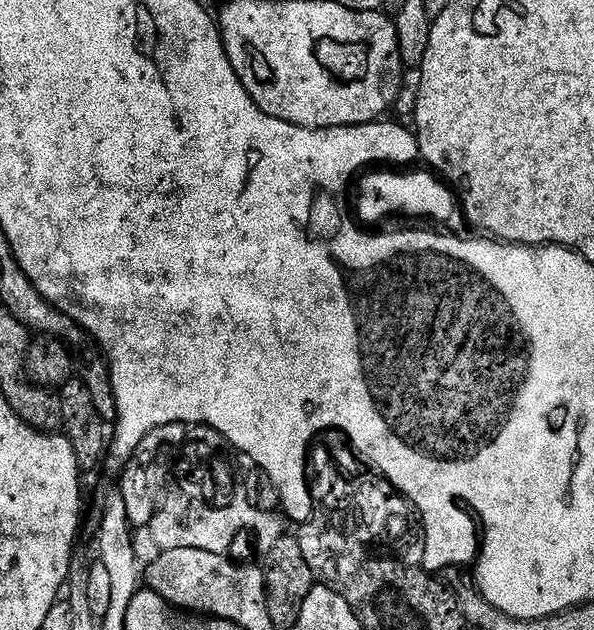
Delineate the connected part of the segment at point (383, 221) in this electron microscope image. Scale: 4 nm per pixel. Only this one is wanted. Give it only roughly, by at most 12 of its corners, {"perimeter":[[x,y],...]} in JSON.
{"perimeter":[[362,160],[342,180],[342,216],[394,240],[404,214],[450,221],[455,195],[426,172]]}

